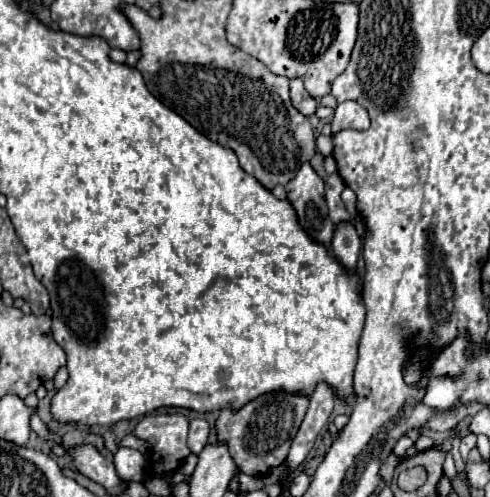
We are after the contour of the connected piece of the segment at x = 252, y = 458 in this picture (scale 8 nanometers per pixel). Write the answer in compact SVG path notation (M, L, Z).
M283 390L267 392L247 402L239 410L233 410L227 406L221 410L217 420L217 438L229 444L229 452L243 474L265 476L273 466L279 466L285 462L291 446L291 436L297 434L305 418L307 406L309 406L309 396L289 394Z

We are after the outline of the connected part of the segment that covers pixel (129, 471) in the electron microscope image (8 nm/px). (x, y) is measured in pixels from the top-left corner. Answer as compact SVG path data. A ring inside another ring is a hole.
M119 446L115 452L115 470L121 480L139 480L147 478L147 460L139 450Z

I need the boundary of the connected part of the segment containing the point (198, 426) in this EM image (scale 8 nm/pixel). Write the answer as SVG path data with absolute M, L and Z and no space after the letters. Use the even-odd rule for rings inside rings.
M203 418L191 420L191 424L189 424L189 440L187 440L191 452L199 454L201 448L207 444L207 438L209 438L209 424L207 424L207 420L203 420Z

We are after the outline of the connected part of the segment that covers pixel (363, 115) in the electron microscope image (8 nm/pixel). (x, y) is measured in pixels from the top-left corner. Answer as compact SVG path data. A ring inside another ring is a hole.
M353 100L341 102L335 108L335 116L333 116L331 126L333 126L333 132L345 130L345 128L367 130L369 128L369 112L361 104L357 104Z

